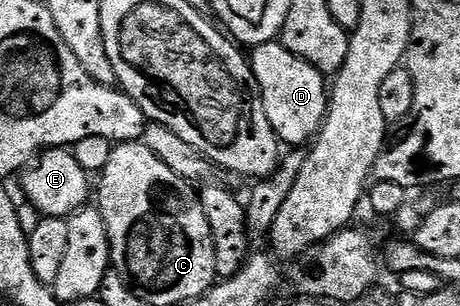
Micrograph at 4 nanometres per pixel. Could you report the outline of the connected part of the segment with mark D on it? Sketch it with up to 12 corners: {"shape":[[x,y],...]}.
{"shape":[[276,41],[250,53],[252,75],[285,146],[315,138],[325,74]]}

